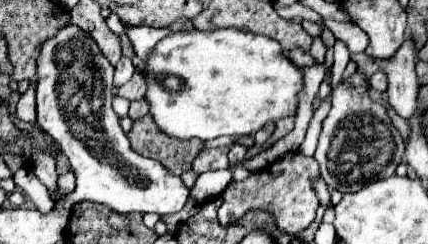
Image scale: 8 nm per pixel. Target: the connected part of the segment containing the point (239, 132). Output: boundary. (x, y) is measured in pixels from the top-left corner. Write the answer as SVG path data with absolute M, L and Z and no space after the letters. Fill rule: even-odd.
M217 28L217 30L179 30L167 34L159 40L145 62L143 68L149 102L149 114L153 116L157 128L175 140L199 138L203 142L219 136L249 136L261 130L267 122L277 122L279 118L291 116L297 110L297 92L303 88L301 68L287 60L281 46L275 40L237 28ZM175 76L181 80L179 90L167 90L163 78Z

